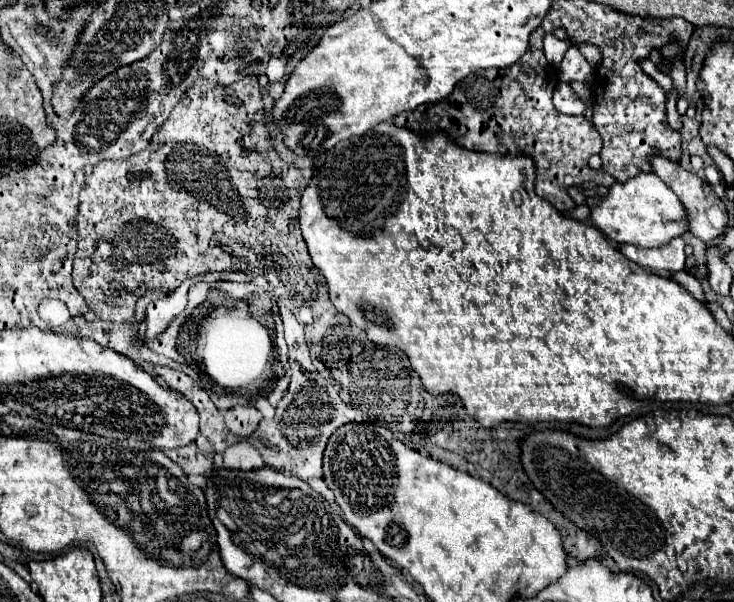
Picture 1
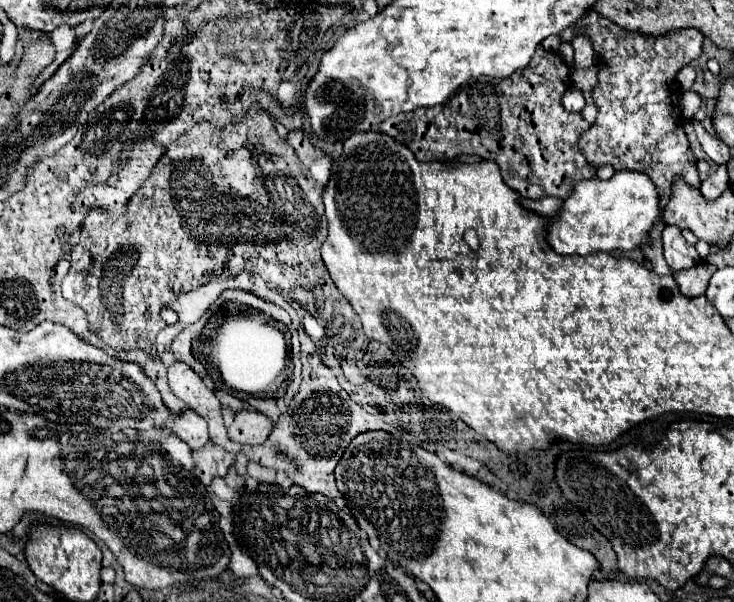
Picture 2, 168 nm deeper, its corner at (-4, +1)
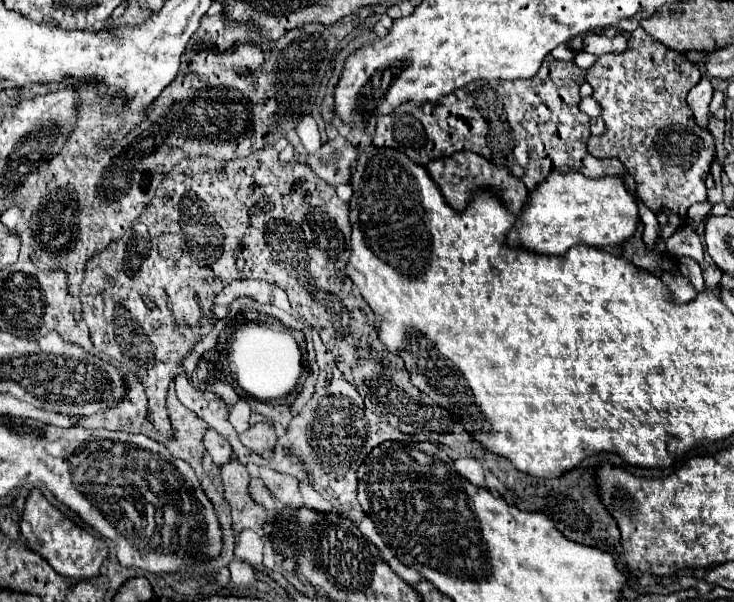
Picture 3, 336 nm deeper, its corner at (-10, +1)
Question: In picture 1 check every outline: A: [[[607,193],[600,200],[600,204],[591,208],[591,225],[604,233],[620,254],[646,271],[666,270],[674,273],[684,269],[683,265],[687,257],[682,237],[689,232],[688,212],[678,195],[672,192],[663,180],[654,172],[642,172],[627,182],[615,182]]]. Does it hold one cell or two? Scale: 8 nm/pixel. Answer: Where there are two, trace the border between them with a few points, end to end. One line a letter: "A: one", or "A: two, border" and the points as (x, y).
A: two, border (681, 237), (675, 237), (657, 248), (645, 248), (634, 244), (616, 246)

